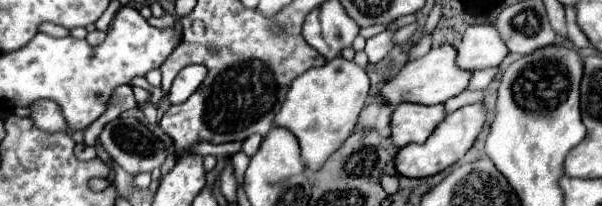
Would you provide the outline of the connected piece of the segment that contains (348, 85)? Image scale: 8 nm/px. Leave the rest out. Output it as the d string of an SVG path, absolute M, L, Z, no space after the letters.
M335 58L321 68L311 68L293 80L281 112L273 118L273 126L285 128L295 134L301 144L301 156L311 172L317 172L321 164L353 134L359 114L369 94L369 76L355 62Z

